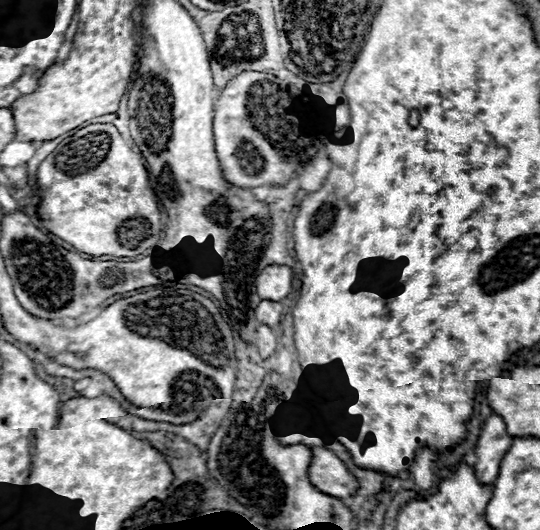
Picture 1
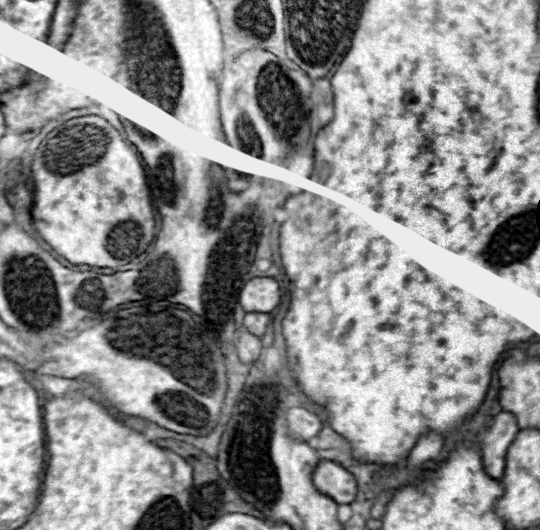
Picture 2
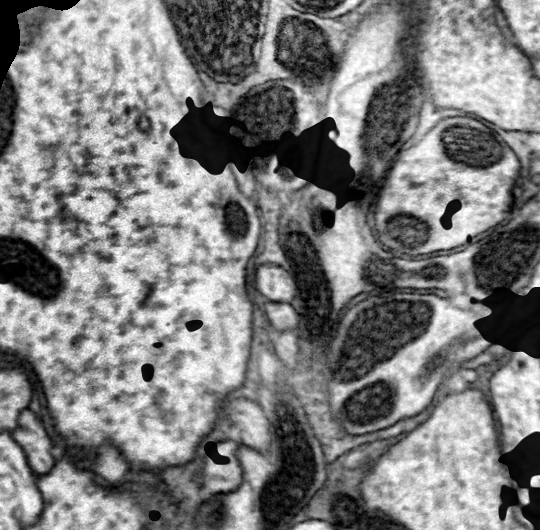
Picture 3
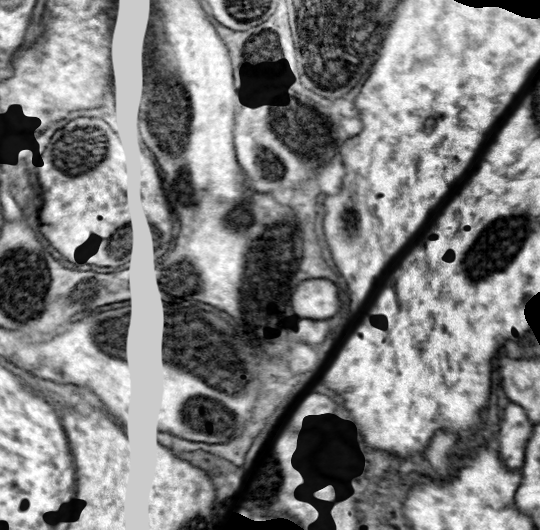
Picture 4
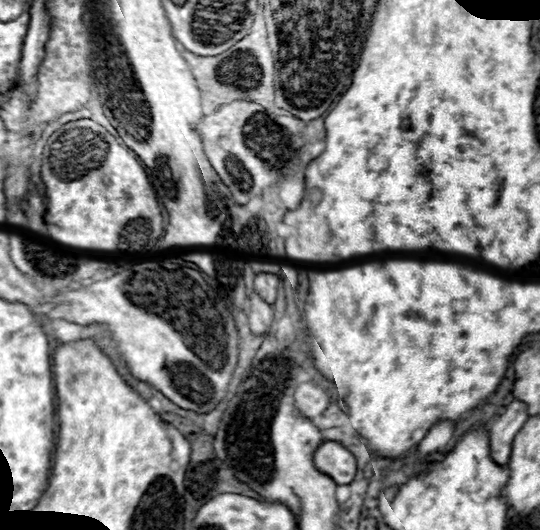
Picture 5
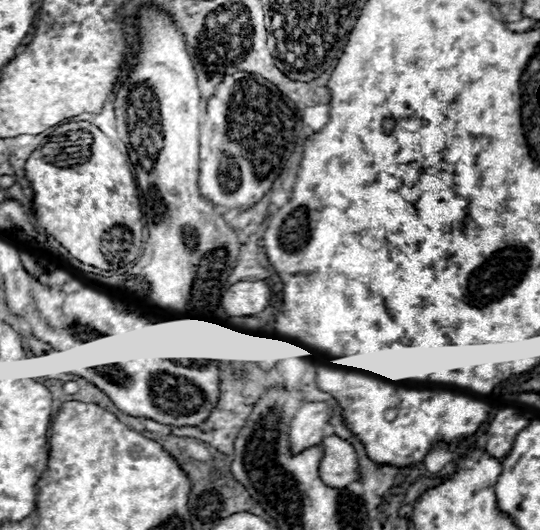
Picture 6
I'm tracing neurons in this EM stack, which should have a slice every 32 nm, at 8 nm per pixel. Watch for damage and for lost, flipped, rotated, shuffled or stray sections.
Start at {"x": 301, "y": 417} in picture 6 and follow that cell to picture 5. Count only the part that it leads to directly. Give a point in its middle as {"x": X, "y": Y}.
{"x": 311, "y": 399}

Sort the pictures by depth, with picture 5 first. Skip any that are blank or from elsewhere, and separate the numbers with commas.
5, 2, 4, 1, 3, 6

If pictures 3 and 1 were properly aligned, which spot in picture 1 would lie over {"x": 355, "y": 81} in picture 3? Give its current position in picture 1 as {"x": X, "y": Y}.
{"x": 188, "y": 77}

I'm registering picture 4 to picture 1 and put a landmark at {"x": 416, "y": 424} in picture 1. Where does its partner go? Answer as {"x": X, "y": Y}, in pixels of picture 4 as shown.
{"x": 435, "y": 413}

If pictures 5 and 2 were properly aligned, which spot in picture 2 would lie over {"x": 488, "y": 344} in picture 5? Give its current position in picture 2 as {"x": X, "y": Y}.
{"x": 470, "y": 352}

